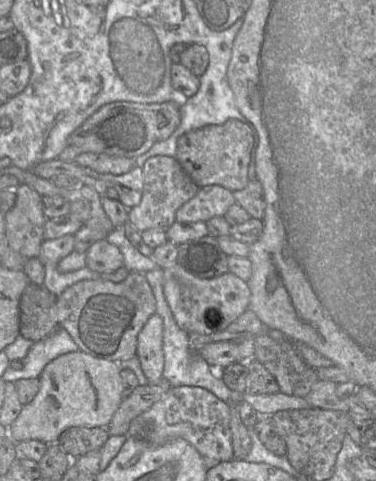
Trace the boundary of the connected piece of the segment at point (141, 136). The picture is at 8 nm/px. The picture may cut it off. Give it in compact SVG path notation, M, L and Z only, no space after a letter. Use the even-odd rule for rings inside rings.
M178 100L163 103L139 103L130 101L115 101L98 109L69 137L68 145L76 146L83 152L107 154L111 156L136 159L147 152L153 144L166 140L181 123L181 106Z

